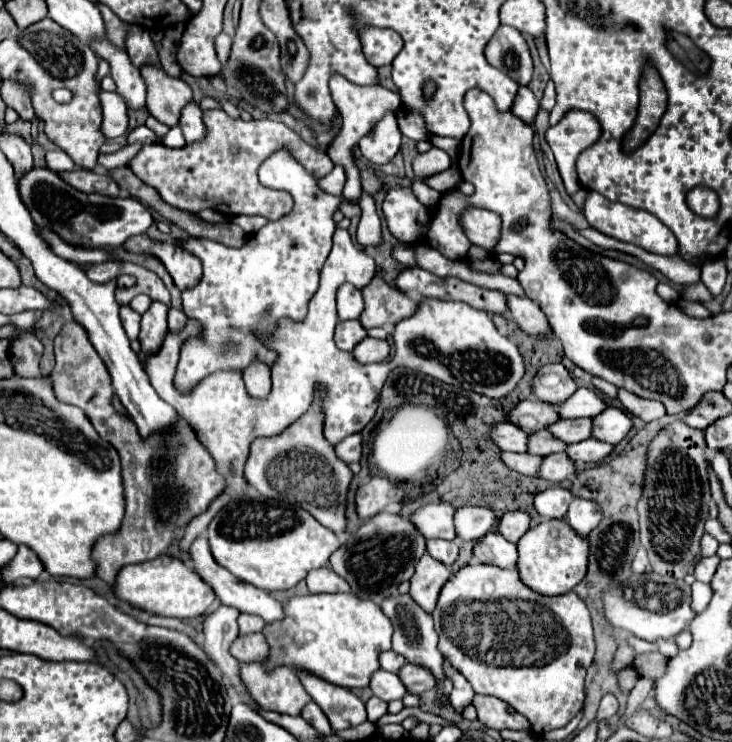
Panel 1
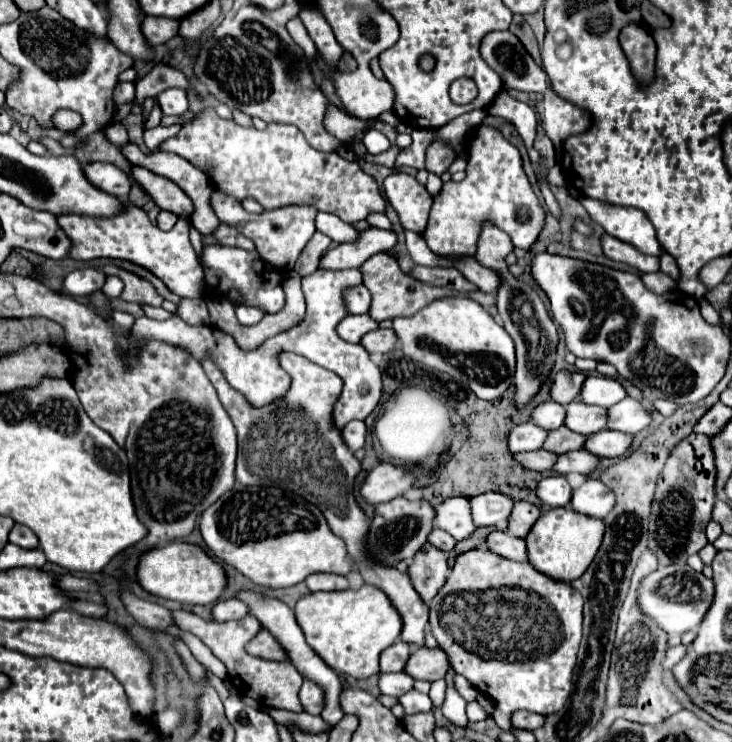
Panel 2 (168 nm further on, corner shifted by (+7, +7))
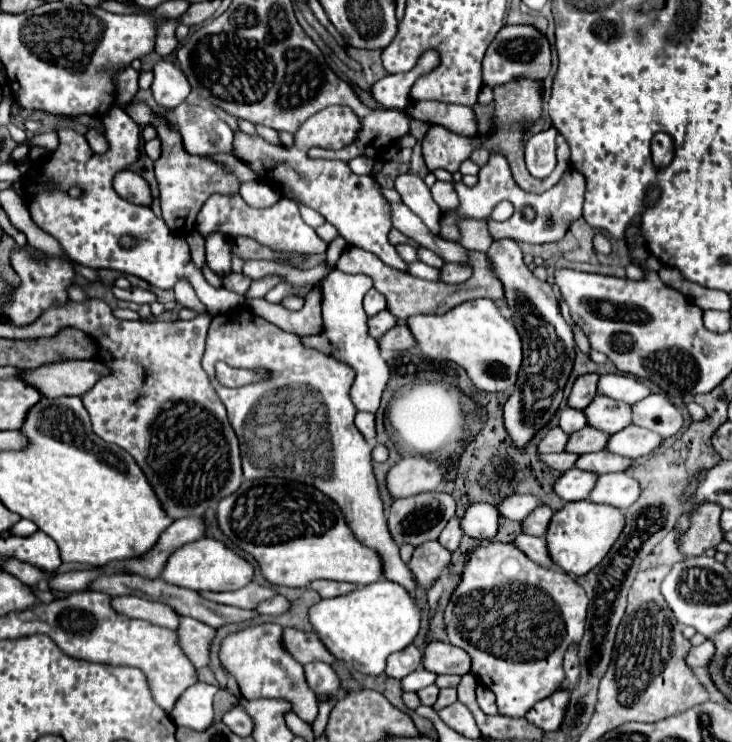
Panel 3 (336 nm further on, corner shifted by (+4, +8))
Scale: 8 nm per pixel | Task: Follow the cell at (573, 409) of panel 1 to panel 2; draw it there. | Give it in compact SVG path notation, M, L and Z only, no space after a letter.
M588 375L588 381L580 391L580 399L584 403L600 407L612 407L618 401L622 401L626 395L628 393L620 381L604 375Z

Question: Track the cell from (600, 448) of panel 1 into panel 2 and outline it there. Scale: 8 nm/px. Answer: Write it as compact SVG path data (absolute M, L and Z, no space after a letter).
M604 429L604 431L588 437L586 449L590 453L596 453L598 457L620 457L632 447L632 441L634 441L632 435Z

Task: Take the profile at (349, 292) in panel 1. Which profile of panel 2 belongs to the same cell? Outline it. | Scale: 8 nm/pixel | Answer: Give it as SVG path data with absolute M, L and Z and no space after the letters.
M364 285L348 289L344 297L348 301L348 311L350 313L368 313L370 303L372 303L372 295Z

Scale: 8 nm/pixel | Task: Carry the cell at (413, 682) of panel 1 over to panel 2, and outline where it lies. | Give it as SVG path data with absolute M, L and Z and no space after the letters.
M420 647L416 653L410 655L404 671L412 675L414 679L436 681L436 679L444 679L448 669L450 669L450 661L448 661L446 651Z

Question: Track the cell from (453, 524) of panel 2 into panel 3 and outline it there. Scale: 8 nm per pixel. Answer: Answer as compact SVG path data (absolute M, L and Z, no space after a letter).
M471 504L459 518L463 534L479 540L491 540L499 526L499 514L491 504Z

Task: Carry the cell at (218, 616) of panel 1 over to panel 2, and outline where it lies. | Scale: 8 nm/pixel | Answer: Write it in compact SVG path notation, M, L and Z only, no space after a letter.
M228 599L218 601L214 605L214 619L216 621L228 621L228 619L244 619L250 613L250 607L242 603L240 599Z

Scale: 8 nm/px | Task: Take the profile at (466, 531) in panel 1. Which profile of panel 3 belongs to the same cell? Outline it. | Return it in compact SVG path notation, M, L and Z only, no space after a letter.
M507 496L507 500L501 500L499 504L495 504L499 516L507 518L507 520L523 520L527 514L533 512L533 508L537 508L541 502L535 496Z

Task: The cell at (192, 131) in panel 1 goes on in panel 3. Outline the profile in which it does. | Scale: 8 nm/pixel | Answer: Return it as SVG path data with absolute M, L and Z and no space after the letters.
M169 60L157 62L153 68L153 74L155 74L155 80L151 84L151 92L159 106L163 106L165 110L173 110L181 102L185 102L185 98L191 92L191 86L183 76L183 72L173 62Z

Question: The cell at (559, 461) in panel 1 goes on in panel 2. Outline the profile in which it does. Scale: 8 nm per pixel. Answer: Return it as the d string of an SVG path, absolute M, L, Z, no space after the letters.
M582 449L582 451L572 451L572 453L564 453L558 457L554 471L560 475L568 475L568 473L580 473L584 477L588 477L600 463L600 457L596 457L594 453Z

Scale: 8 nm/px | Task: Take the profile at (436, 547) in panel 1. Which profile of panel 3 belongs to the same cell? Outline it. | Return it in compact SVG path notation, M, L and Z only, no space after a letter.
M453 518L453 520L449 520L449 524L443 528L443 532L441 532L441 536L439 536L439 544L443 544L447 550L453 552L453 550L457 550L461 536L463 536L463 532L461 532L461 528L459 528L459 520Z

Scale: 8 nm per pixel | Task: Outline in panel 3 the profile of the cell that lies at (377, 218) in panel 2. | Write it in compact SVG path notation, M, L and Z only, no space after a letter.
M423 247L418 248L418 259L437 269L442 268L442 266L445 264L444 260L440 256Z

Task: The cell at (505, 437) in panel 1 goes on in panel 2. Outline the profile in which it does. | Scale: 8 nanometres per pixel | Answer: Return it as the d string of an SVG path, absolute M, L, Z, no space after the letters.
M524 423L512 429L512 435L508 437L508 445L512 447L512 453L522 453L522 451L534 451L542 449L544 441L548 437L548 431L534 425L534 423Z

